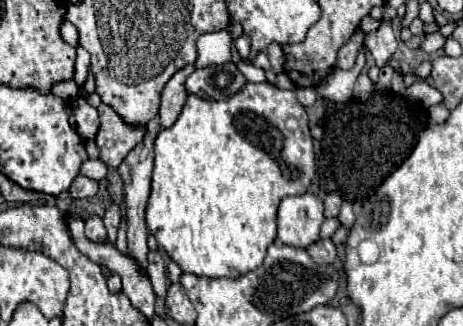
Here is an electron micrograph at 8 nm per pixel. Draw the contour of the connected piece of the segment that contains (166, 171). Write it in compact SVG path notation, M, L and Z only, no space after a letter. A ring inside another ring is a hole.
M246 82L246 86L242 86L242 90L238 94L234 94L230 100L220 100L220 102L202 100L202 98L188 98L184 108L182 108L182 114L178 116L174 126L164 128L158 134L154 152L156 154L154 154L154 170L152 170L152 192L150 192L150 200L148 200L148 206L146 206L148 230L154 234L158 246L164 248L164 252L182 268L182 272L194 274L194 276L206 276L206 278L224 278L224 276L226 278L238 278L238 276L244 276L246 272L262 266L264 256L266 256L266 248L276 238L276 212L278 212L280 200L284 196L304 194L316 175L313 138L310 136L310 130L308 130L306 110L298 102L294 90L282 90L282 88L276 88L270 82L260 82L260 84ZM288 118L298 120L296 130L286 128Z

